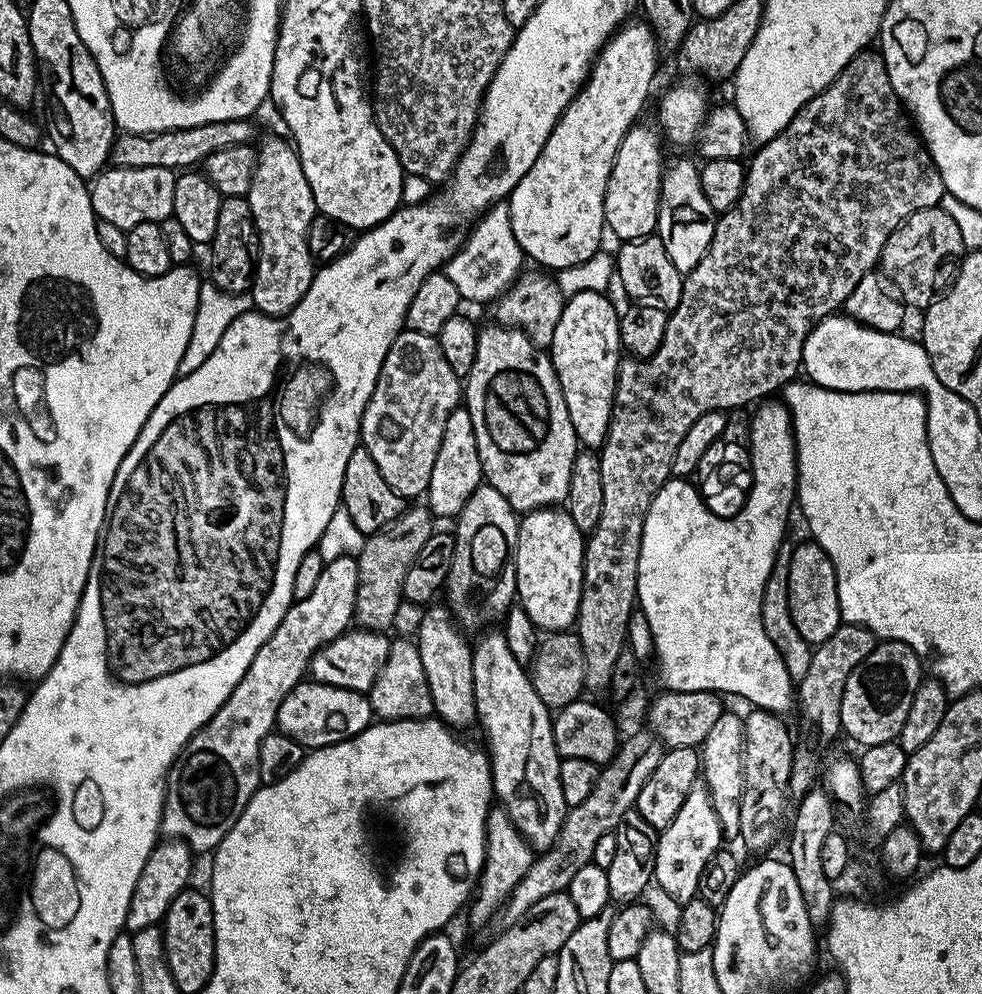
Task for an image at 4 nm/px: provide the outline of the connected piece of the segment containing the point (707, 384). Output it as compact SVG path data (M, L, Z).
M876 50L859 52L836 75L834 82L830 82L830 86L826 86L823 92L810 98L810 102L806 102L806 106L802 106L802 110L794 114L791 122L773 140L765 140L757 148L760 149L757 150L756 157L750 162L747 161L744 189L738 202L730 210L719 213L714 238L702 262L698 262L698 266L694 266L694 270L690 270L684 276L682 298L678 306L671 309L666 326L666 338L662 338L662 346L658 346L658 350L649 360L624 358L620 361L620 369L616 375L610 430L606 434L604 445L598 449L602 466L602 518L598 518L598 526L594 526L594 530L586 536L582 598L574 625L576 636L582 642L582 658L586 662L584 686L589 693L592 691L604 694L609 691L614 664L618 654L621 654L622 648L628 643L630 614L638 608L636 599L638 554L642 550L642 530L646 526L646 514L660 487L672 476L674 450L678 450L686 430L690 430L690 426L694 426L694 421L702 418L702 414L710 414L710 410L727 413L732 408L752 406L771 397L768 396L771 392L779 393L785 386L793 383L801 371L804 343L813 326L843 309L846 298L850 298L851 292L854 291L854 286L858 286L858 282L862 282L862 278L879 265L880 255L886 246L886 238L894 234L894 230L906 217L918 210L937 207L940 199L946 194L942 174L936 169L932 155L925 148L923 139L918 135L909 113L900 103L894 86L890 86L890 74L886 70L886 62Z

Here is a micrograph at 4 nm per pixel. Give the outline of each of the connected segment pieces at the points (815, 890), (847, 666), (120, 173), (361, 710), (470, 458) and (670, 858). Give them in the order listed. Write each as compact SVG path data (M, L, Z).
M813 786L805 796L799 797L800 804L790 816L792 833L788 836L788 856L786 862L794 870L794 878L798 882L798 890L802 894L802 902L806 906L806 918L810 918L813 929L827 929L830 910L834 903L832 888L834 882L822 874L822 845L826 838L837 827L834 801L823 787Z
M841 622L838 626L838 630L834 630L834 634L830 634L830 638L826 638L826 642L822 642L821 644L815 645L814 651L812 653L812 657L810 658L810 670L806 670L806 678L802 678L798 682L798 687L794 692L794 700L798 705L798 712L800 708L800 716L804 719L804 724L809 728L812 732L820 732L820 736L824 740L832 740L837 735L838 737L842 732L842 690L846 690L846 678L850 678L850 674L854 670L854 666L858 666L858 662L862 662L866 658L866 654L870 654L876 649L876 645L878 643L878 638L873 634L872 631L868 628L863 628L862 626L858 626L857 624L845 624Z
M105 167L90 184L92 208L99 219L125 230L138 226L138 222L165 220L172 214L176 178L177 173L171 168Z
M313 679L296 684L276 712L276 728L294 738L294 742L306 750L325 748L349 740L351 736L366 730L373 720L372 707L365 693L319 684Z
M467 407L455 408L450 418L446 418L446 434L442 434L442 446L438 446L438 458L434 458L434 470L430 470L426 504L433 517L459 516L470 494L474 494L474 490L482 483L483 474L482 462L478 458L478 442L474 438L474 422Z
M698 782L690 794L686 794L686 802L682 802L682 810L678 810L674 822L659 833L656 841L655 887L660 887L670 899L676 900L677 905L697 899L702 870L710 856L722 848L720 840L724 839L714 802L703 783Z

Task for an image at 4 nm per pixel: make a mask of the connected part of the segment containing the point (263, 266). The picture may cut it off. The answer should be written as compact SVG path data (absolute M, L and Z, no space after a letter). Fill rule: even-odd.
M272 136L264 145L259 145L256 170L246 197L260 239L256 274L250 289L252 303L255 311L277 318L287 317L288 312L302 302L306 290L310 290L314 261L308 252L308 231L310 222L318 214L300 155L287 139L284 140Z

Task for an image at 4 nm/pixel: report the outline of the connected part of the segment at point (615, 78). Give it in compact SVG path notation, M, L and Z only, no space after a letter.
M628 22L617 28L600 49L596 59L592 61L592 70L580 93L560 115L560 121L554 126L550 138L546 138L542 154L538 154L534 166L530 166L522 182L518 182L512 195L507 197L510 226L514 226L514 238L518 238L518 246L529 261L537 260L538 263L545 264L540 265L545 269L573 268L575 264L586 262L594 253L601 251L600 239L606 236L604 199L610 170L614 166L614 158L618 154L622 138L639 121L636 119L648 100L648 91L656 76L656 36L647 23L632 23Z

